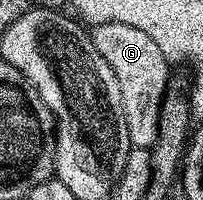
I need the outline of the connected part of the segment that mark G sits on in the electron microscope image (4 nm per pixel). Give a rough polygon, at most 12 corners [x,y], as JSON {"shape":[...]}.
{"shape":[[127,23],[88,30],[119,83],[129,144],[159,131],[171,66]]}

